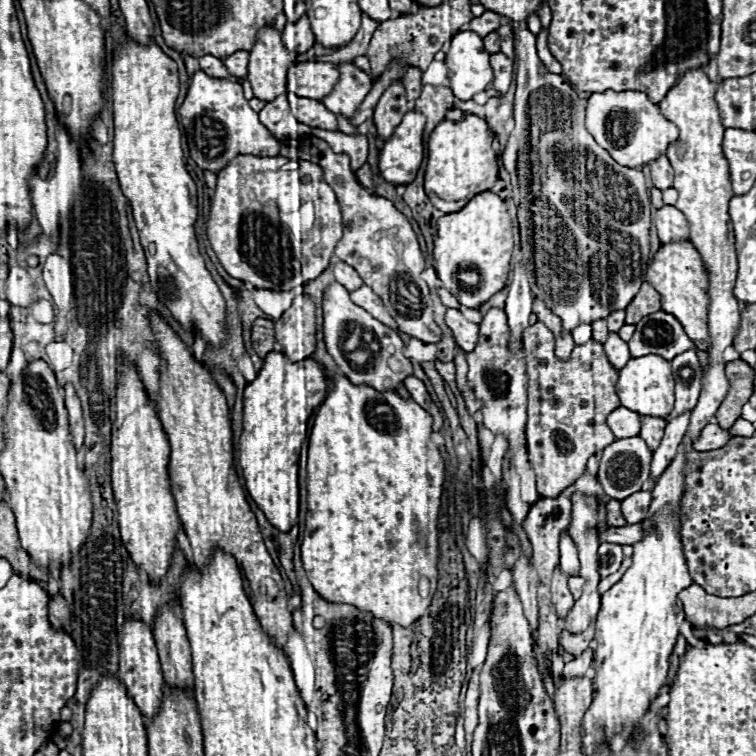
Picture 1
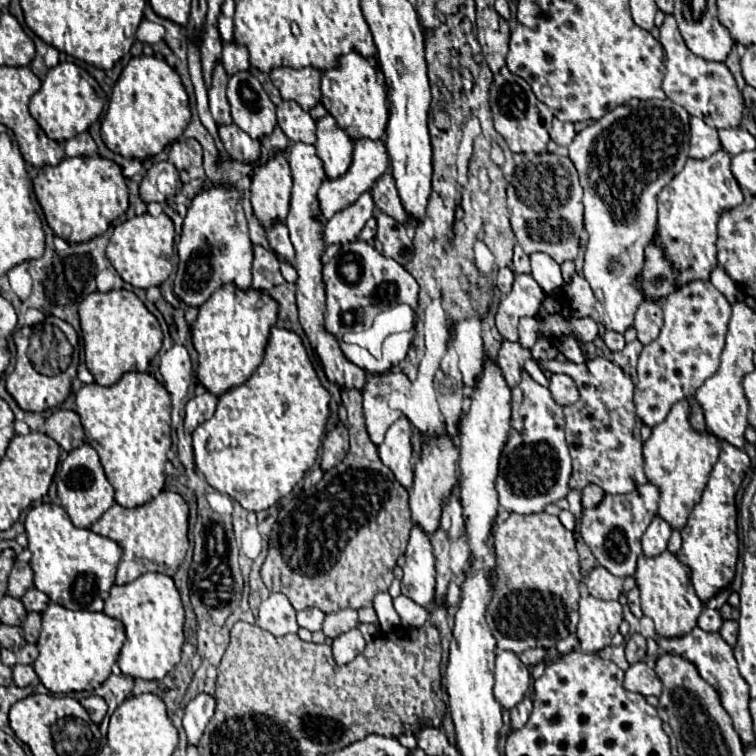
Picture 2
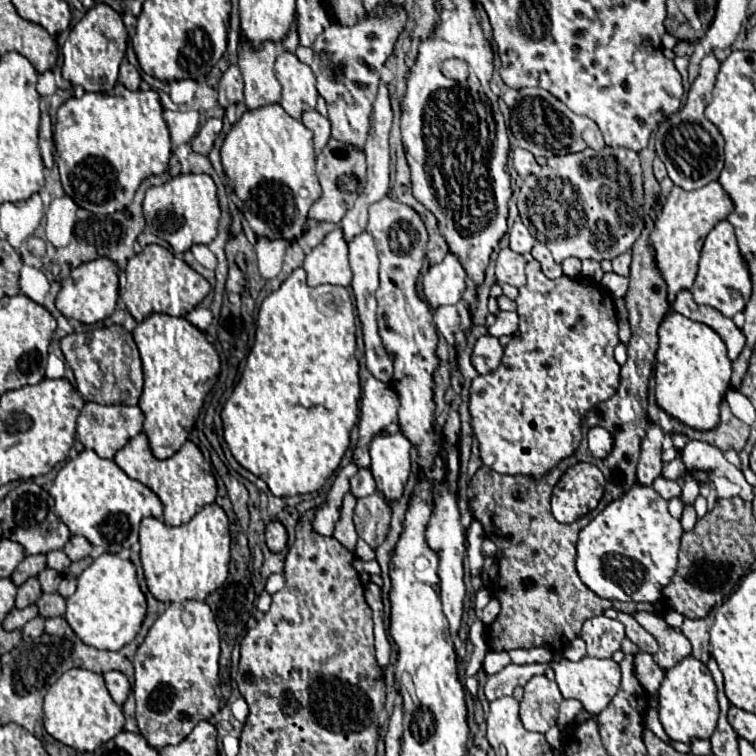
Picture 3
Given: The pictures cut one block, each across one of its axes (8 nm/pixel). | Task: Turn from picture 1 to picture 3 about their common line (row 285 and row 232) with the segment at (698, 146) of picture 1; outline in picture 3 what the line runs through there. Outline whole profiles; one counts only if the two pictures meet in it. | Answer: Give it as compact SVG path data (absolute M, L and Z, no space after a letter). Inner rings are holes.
M728 220L718 222L704 240L704 248L702 248L702 254L700 254L698 276L696 276L696 282L692 286L692 294L694 294L696 304L712 306L728 318L742 312L750 294L752 294L750 272L748 272L746 260L740 256L736 236L734 236L734 226Z

